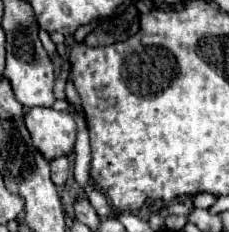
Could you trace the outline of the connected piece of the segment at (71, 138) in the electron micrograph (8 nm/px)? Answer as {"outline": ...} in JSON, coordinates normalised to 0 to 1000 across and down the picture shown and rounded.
{"outline":[[[153,461],[109,487],[109,539],[135,573],[144,625],[205,694],[319,668],[336,530],[301,487],[266,487],[214,461]]]}

